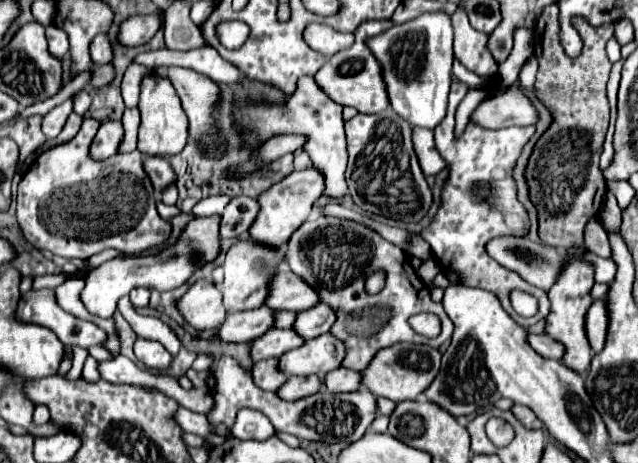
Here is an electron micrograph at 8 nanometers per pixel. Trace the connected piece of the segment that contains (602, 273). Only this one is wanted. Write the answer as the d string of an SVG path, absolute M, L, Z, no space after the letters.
M587 255L587 259L595 265L595 281L597 283L611 283L617 271L617 265L613 259L603 259L597 255Z

